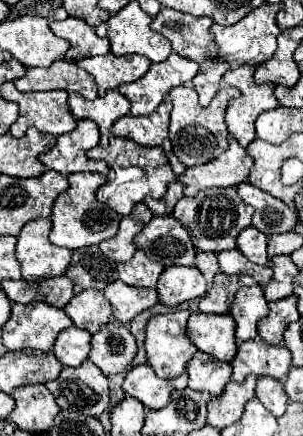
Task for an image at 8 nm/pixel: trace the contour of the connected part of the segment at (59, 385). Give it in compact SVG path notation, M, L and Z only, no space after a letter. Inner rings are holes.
M91 361L79 367L63 367L55 381L45 385L55 397L57 405L99 417L109 407L109 379Z

